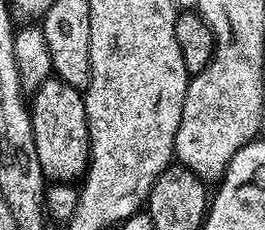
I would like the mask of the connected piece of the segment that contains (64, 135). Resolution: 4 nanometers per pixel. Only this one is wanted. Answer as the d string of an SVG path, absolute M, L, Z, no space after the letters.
M49 78L35 89L34 96L38 162L42 162L45 177L52 182L72 182L83 177L90 155L83 95L74 86Z

